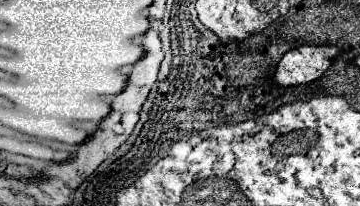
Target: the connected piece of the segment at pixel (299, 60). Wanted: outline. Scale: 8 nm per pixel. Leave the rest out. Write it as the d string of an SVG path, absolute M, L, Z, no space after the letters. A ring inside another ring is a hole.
M304 45L292 49L280 59L274 83L282 87L312 83L326 73L332 59L340 53L342 51L332 45Z

